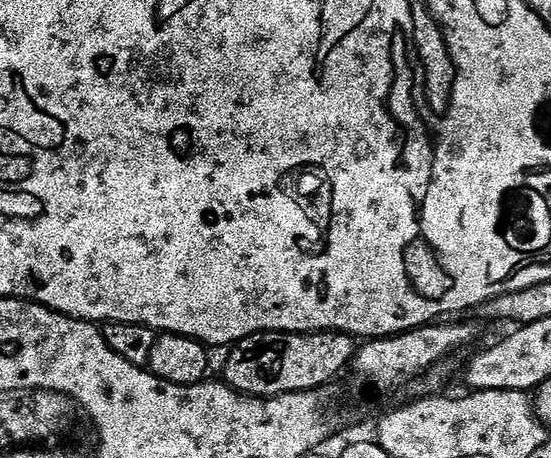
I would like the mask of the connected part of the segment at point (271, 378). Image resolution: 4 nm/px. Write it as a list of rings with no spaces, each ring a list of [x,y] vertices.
[[[268,330],[265,334],[253,334],[236,343],[229,351],[227,368],[223,378],[228,385],[241,394],[252,394],[254,398],[274,398],[280,394],[321,390],[332,378],[346,373],[355,353],[354,339],[336,330],[315,330],[312,334],[284,334],[278,330]]]

